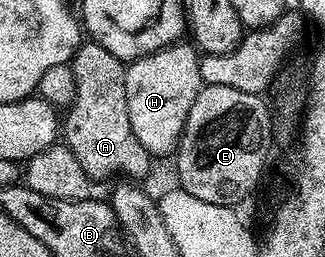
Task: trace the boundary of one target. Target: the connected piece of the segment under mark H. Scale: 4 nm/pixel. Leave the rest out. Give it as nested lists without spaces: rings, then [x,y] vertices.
[[[180,42],[126,65],[125,94],[129,102],[129,126],[133,126],[137,142],[145,146],[152,158],[170,157],[178,149],[185,118],[189,118],[189,110],[193,110],[193,102],[200,88],[204,87],[200,59],[194,43]]]

